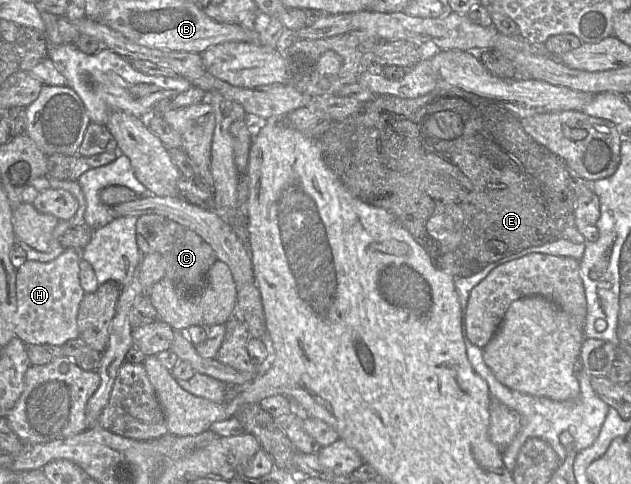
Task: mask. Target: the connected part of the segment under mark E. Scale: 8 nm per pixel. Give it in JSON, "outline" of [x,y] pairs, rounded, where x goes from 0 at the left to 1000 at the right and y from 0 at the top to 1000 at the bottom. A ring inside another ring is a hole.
{"outline":[[[688,188],[661,202],[596,196],[574,213],[567,229],[529,250],[506,287],[510,329],[536,362],[548,390],[574,419],[618,440],[678,525],[685,545],[718,574],[746,572],[770,550],[840,510],[859,508],[892,490],[892,477],[908,463],[914,409],[937,401],[938,378],[908,357],[895,335],[851,295],[830,269],[827,248],[794,217],[756,202],[729,202],[719,194]]]}

